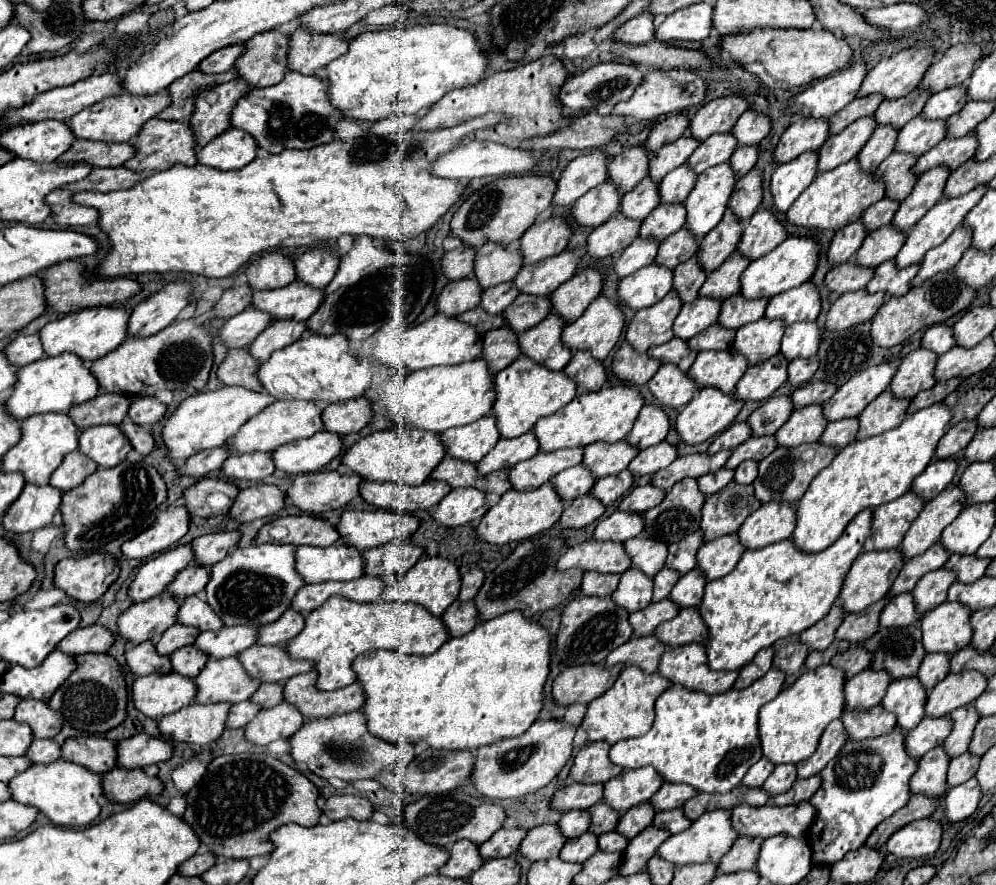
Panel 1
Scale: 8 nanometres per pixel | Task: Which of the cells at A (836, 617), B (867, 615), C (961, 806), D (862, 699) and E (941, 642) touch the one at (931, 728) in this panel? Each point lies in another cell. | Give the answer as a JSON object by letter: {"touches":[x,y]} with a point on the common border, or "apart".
{"A":"apart","B":"apart","C":"apart","D":"apart","E":"apart"}

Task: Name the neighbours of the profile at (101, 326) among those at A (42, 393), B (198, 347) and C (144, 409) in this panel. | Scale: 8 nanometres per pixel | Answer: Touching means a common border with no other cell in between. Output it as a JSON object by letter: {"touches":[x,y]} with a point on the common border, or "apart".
{"A":{"touches":[70,353]},"B":{"touches":[109,351]},"C":"apart"}

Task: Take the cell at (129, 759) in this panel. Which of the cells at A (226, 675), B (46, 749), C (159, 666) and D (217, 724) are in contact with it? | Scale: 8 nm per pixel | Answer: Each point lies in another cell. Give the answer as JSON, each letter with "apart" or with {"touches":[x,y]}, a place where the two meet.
{"A":"apart","B":"apart","C":"apart","D":{"touches":[167,739]}}

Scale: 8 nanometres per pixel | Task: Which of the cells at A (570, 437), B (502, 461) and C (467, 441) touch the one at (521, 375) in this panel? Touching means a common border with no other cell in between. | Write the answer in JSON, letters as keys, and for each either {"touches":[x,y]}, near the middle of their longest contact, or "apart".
{"A":{"touches":[555,411]},"B":{"touches":[516,437]},"C":{"touches":[496,424]}}

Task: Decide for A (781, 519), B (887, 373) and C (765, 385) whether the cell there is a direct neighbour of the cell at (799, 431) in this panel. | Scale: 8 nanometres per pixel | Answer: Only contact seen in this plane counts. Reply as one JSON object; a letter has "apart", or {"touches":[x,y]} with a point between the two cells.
{"A":"apart","B":{"touches":[824,415]},"C":"apart"}

